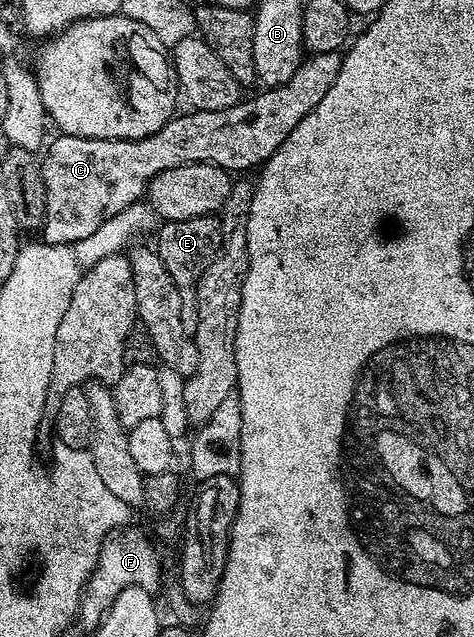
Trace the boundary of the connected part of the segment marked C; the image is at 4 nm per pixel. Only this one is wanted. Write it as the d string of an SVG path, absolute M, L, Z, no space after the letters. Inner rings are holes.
M332 51L331 53L319 53L318 55L309 55L301 60L301 64L295 73L292 74L289 81L284 82L278 87L261 89L258 95L242 98L241 102L227 109L219 109L218 111L198 111L190 110L190 115L178 114L170 119L167 125L163 125L163 129L159 129L155 133L151 133L142 139L88 139L87 137L75 137L74 135L58 134L57 140L48 144L47 150L41 159L41 172L43 173L43 181L45 182L45 222L40 224L40 238L47 243L68 243L76 245L83 237L89 237L91 233L95 233L95 229L99 229L99 225L103 225L103 221L107 221L111 217L115 217L119 213L123 213L123 209L127 209L132 203L142 202L147 195L147 184L159 173L163 173L167 169L175 169L179 165L187 165L188 163L210 163L216 167L222 167L230 173L249 173L254 169L260 168L275 153L275 149L279 149L279 145L283 145L283 141L287 141L287 137L291 137L291 129L295 129L295 125L299 125L299 121L303 121L303 117L307 117L307 113L311 113L311 109L315 109L315 105L319 105L319 101L323 101L323 93L327 93L327 89L331 89L331 85L335 81L335 77L341 68L341 60L343 58L341 51Z

